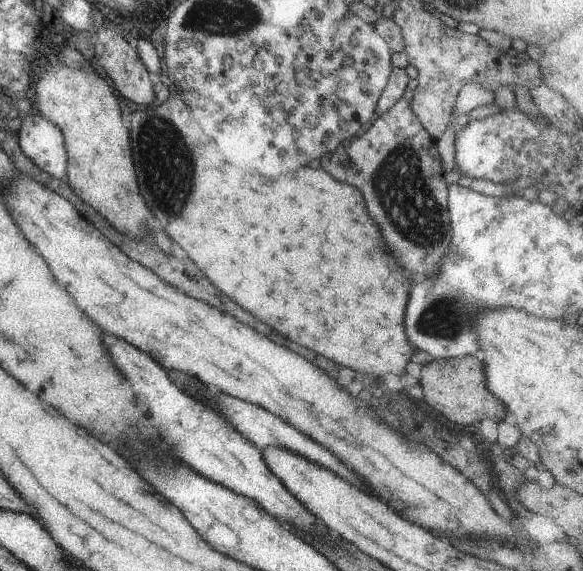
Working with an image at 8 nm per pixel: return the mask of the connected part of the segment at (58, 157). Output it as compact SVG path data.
M36 110L25 114L21 122L21 130L17 133L21 150L47 174L65 178L68 154L61 129Z

